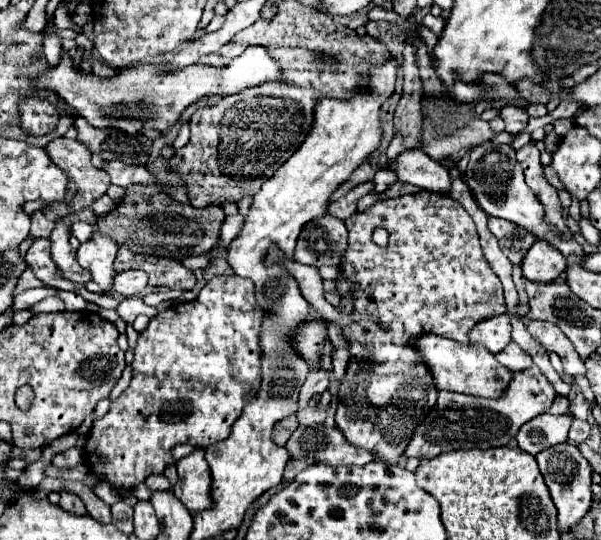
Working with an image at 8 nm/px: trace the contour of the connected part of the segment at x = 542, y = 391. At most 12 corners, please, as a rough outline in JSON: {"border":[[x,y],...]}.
{"border":[[537,366],[505,392],[439,392],[405,456],[507,446],[547,412],[555,390]]}

